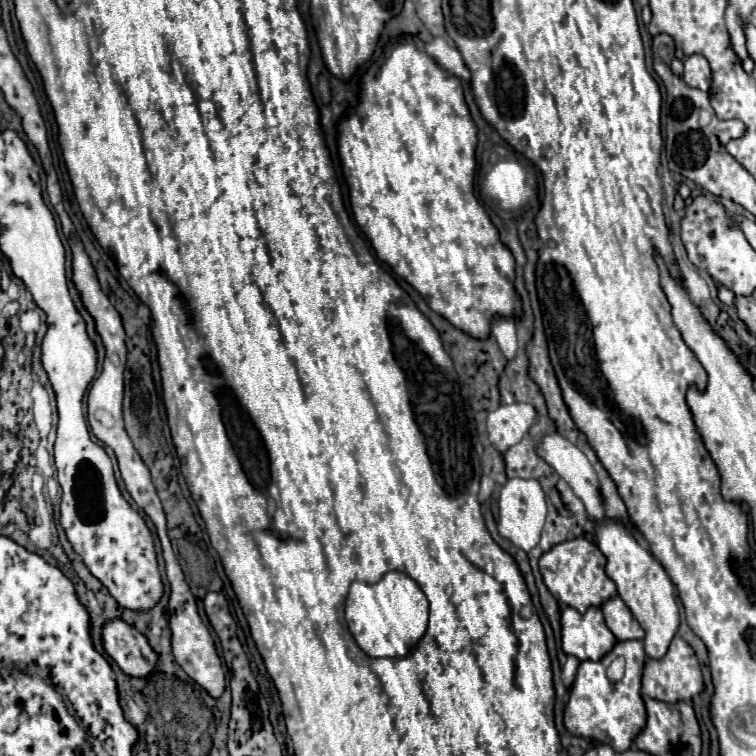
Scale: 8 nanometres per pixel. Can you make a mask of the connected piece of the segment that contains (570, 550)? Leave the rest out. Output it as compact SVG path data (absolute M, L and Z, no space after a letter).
M586 538L560 542L552 550L544 552L540 558L540 572L552 596L560 604L576 608L580 614L584 614L584 610L588 610L590 606L602 606L608 598L616 596L616 584L606 576L604 566L606 566L606 556L600 552L600 548L594 542Z

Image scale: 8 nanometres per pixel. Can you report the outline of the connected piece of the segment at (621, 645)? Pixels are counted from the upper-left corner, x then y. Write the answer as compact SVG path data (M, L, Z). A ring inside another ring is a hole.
M640 640L616 642L616 646L598 662L580 662L576 680L570 688L570 700L564 710L564 724L572 736L590 738L594 742L602 742L612 746L616 752L624 752L632 746L636 734L644 728L644 700L640 694L642 686L642 670L646 662L646 652ZM614 658L626 658L626 674L624 678L610 688L606 668Z

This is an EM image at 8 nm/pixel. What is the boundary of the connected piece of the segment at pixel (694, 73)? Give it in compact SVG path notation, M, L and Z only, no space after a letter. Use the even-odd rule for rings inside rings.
M692 54L684 60L684 82L692 88L700 88L704 92L708 92L710 88L712 72L710 64L704 56L700 54Z

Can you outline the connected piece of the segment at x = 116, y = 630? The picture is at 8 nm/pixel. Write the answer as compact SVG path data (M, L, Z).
M120 618L102 626L102 646L128 676L148 676L156 666L156 652L148 640Z

